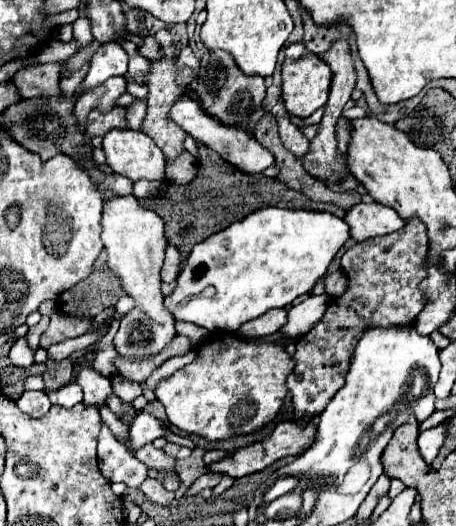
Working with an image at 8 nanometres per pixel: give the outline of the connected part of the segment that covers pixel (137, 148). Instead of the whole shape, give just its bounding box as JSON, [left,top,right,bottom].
[102,128,166,180]

